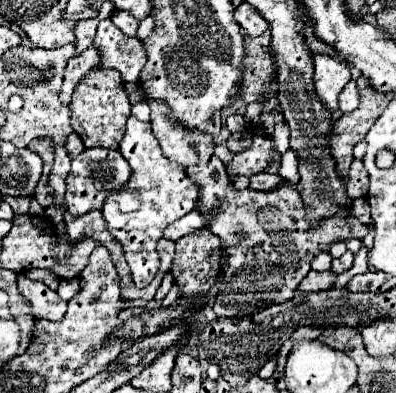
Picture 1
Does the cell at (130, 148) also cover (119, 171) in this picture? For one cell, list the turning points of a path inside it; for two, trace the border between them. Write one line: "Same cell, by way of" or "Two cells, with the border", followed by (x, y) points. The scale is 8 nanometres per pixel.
Two cells, with the border (101, 211), (104, 201), (107, 199), (107, 194), (113, 192), (113, 190), (118, 190), (131, 177), (131, 167), (127, 160), (121, 156), (118, 149)

